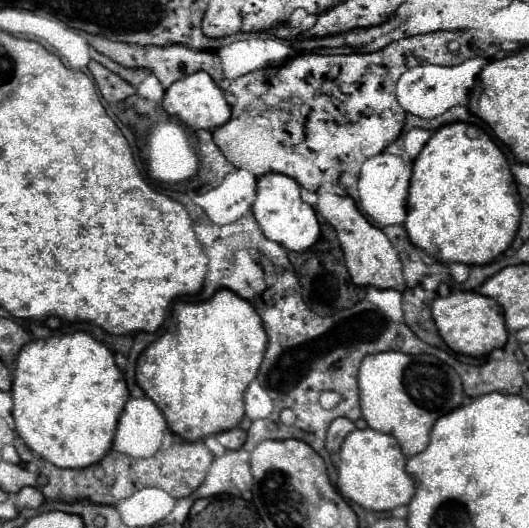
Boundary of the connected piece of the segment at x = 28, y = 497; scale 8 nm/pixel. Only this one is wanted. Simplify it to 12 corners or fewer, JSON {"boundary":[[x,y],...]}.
{"boundary":[[26,486],[16,494],[16,506],[38,508],[44,496],[38,488]]}

